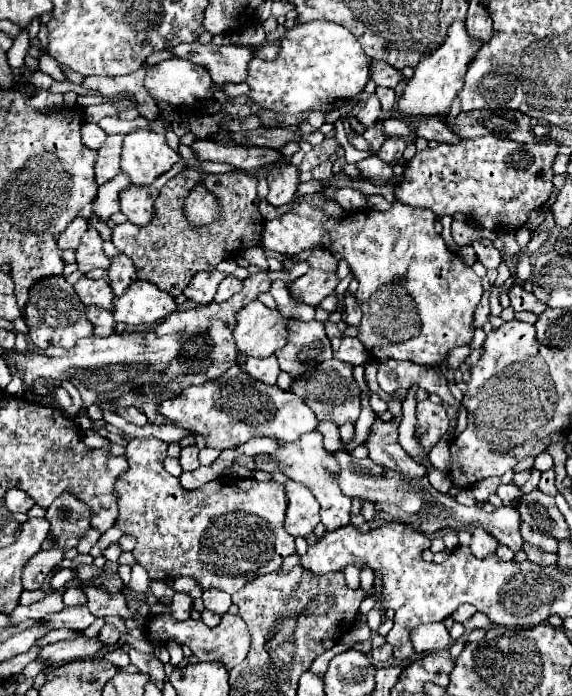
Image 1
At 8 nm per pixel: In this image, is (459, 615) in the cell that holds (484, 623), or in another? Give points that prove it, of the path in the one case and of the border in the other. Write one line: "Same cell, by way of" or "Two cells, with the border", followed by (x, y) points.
Two cells, with the border (463, 624), (465, 623), (465, 621), (468, 621), (471, 617), (473, 617), (475, 613), (478, 612)

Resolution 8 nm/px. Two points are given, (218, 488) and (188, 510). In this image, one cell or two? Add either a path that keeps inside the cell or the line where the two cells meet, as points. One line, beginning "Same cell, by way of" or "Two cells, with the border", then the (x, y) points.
Same cell, by way of (201, 496)

